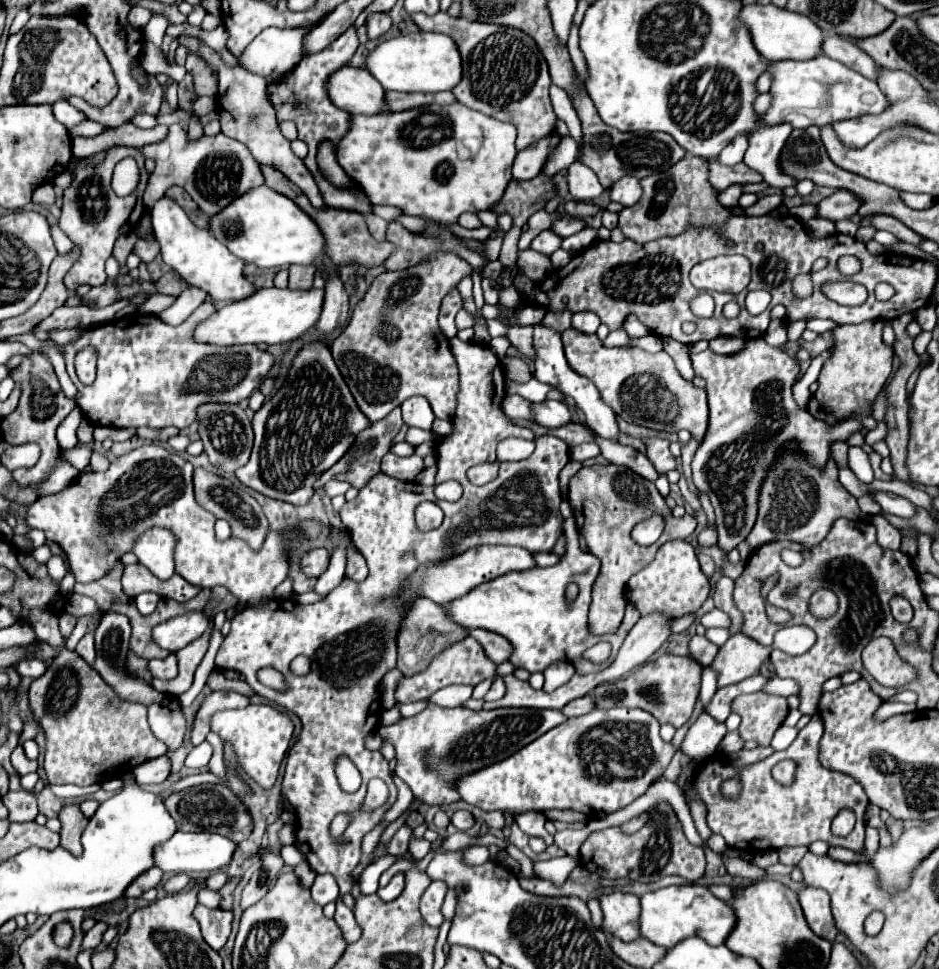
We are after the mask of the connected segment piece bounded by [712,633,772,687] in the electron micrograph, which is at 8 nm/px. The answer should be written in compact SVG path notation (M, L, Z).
M736 633L718 651L712 667L718 673L718 687L742 681L760 671L762 661L770 655L772 647L764 647L758 641Z

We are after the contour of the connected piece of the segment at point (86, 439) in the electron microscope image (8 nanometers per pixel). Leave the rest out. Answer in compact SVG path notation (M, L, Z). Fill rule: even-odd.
M82 419L82 423L80 423L80 427L78 427L78 441L82 443L82 445L88 445L88 443L92 443L94 441L94 437L92 437L92 423L88 421L88 419Z

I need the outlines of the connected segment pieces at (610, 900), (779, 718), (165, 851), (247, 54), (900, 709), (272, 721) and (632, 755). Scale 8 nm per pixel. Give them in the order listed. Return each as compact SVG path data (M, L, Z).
M622 891L602 895L600 907L604 911L604 931L610 937L618 937L628 943L642 937L642 933L638 933L640 899L636 895Z
M764 691L738 695L732 701L732 711L742 717L740 737L744 741L758 741L760 745L770 745L774 731L782 725L788 715L786 699L780 695L770 695Z
M178 831L170 841L156 847L154 861L166 873L216 873L230 865L236 851L236 843L218 833L184 833Z
M266 29L262 31L244 51L240 57L236 57L238 65L250 73L270 77L272 73L288 73L300 59L302 59L302 37L308 33L308 29Z
M882 703L878 711L874 713L874 719L886 721L886 717L894 717L900 713L912 713L912 711L916 711L914 703Z
M250 705L244 709L220 711L212 717L210 727L214 733L220 735L224 743L232 747L238 765L244 769L248 777L252 777L266 791L274 787L278 779L280 763L286 757L292 735L294 735L294 723L290 721L290 717L284 711L272 705Z
M632 707L596 709L588 715L572 717L566 723L550 729L538 741L522 747L502 763L494 763L470 775L462 775L462 779L454 781L454 789L460 793L462 801L484 811L508 811L516 817L528 811L546 813L550 809L572 809L600 819L616 813L618 809L644 795L648 787L664 775L672 755L674 747L662 741L660 723L650 713Z

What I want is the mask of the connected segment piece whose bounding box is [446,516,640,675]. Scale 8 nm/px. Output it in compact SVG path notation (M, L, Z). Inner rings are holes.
M574 516L568 517L564 521L564 537L566 537L566 553L562 555L560 563L554 565L554 567L534 567L526 571L514 571L510 575L502 575L502 579L494 579L490 583L484 583L480 587L476 587L474 591L470 591L468 595L452 601L446 605L446 609L450 611L452 619L456 623L462 623L462 627L466 629L474 629L474 627L480 627L480 629L488 629L488 631L496 631L500 633L502 637L506 637L512 647L514 647L514 655L510 657L510 661L516 665L516 667L522 667L522 669L528 669L530 673L542 673L548 665L556 663L556 661L568 661L576 667L576 671L580 675L586 675L586 673L594 673L594 671L602 671L606 665L610 665L620 649L620 645L624 643L626 635L630 633L630 629L634 627L634 623L640 619L640 611L628 603L626 607L626 617L624 621L620 623L618 631L616 633L610 633L610 635L590 635L590 629L588 629L588 607L590 607L590 593L592 593L592 583L596 581L598 577L598 571L600 571L600 563L598 563L598 557L596 555L590 555L588 551L582 551L579 545L579 531L576 526ZM570 583L576 583L578 585L578 597L576 601L570 601L566 599L566 587ZM600 641L608 641L612 645L612 655L608 659L606 665L594 665L594 663L588 663L582 659L582 653L600 643Z

